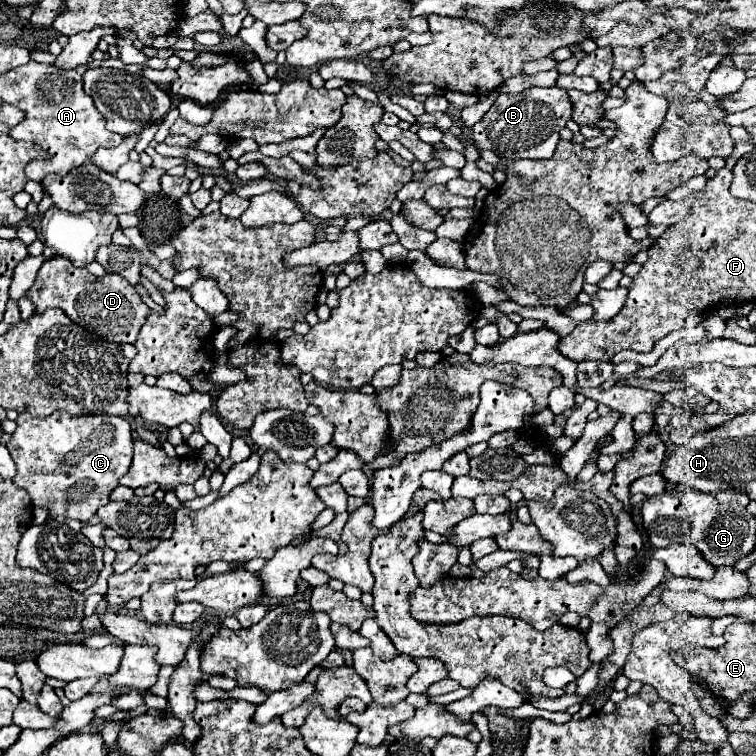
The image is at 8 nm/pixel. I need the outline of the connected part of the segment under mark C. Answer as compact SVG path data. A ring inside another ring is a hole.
M55 411L47 419L31 417L27 413L19 415L17 431L11 435L7 449L17 465L17 475L13 483L25 489L35 507L43 505L51 515L67 515L71 519L79 519L85 523L89 517L97 513L99 507L109 503L109 493L117 487L119 477L129 469L133 457L133 437L127 417L111 417L111 415L81 415L75 417L65 411Z

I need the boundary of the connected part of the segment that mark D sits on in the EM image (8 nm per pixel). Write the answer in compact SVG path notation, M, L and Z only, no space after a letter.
M53 257L41 265L33 287L27 291L27 297L35 303L39 313L53 307L67 309L67 317L71 321L111 343L135 343L137 333L149 315L149 307L143 303L141 295L127 285L123 277L117 273L95 277L87 269L73 267L65 257Z

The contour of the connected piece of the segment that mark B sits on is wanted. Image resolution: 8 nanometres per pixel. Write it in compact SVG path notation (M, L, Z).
M529 87L519 95L499 95L485 117L475 123L473 143L477 149L489 149L505 159L549 159L559 143L559 131L569 119L571 101L563 89Z

